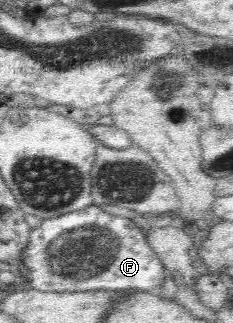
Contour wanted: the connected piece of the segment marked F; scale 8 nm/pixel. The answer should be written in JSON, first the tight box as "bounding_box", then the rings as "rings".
{"bounding_box":[21,204,164,294],"rings":[[[94,204],[62,216],[42,219],[40,226],[29,233],[21,264],[24,265],[22,269],[26,269],[30,290],[55,294],[102,290],[128,292],[130,289],[153,292],[162,289],[164,279],[164,267],[147,244],[143,230],[130,219],[110,215]]]}

